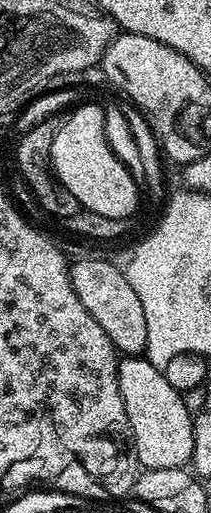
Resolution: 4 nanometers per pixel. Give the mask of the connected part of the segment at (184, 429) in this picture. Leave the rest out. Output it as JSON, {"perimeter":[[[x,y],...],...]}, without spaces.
{"perimeter":[[[145,355],[127,356],[118,361],[118,385],[120,398],[124,398],[124,406],[130,423],[130,436],[134,440],[134,455],[143,469],[176,467],[185,469],[192,458],[192,426],[194,416],[184,406],[183,393],[177,392],[164,378],[162,369],[152,366]]]}

